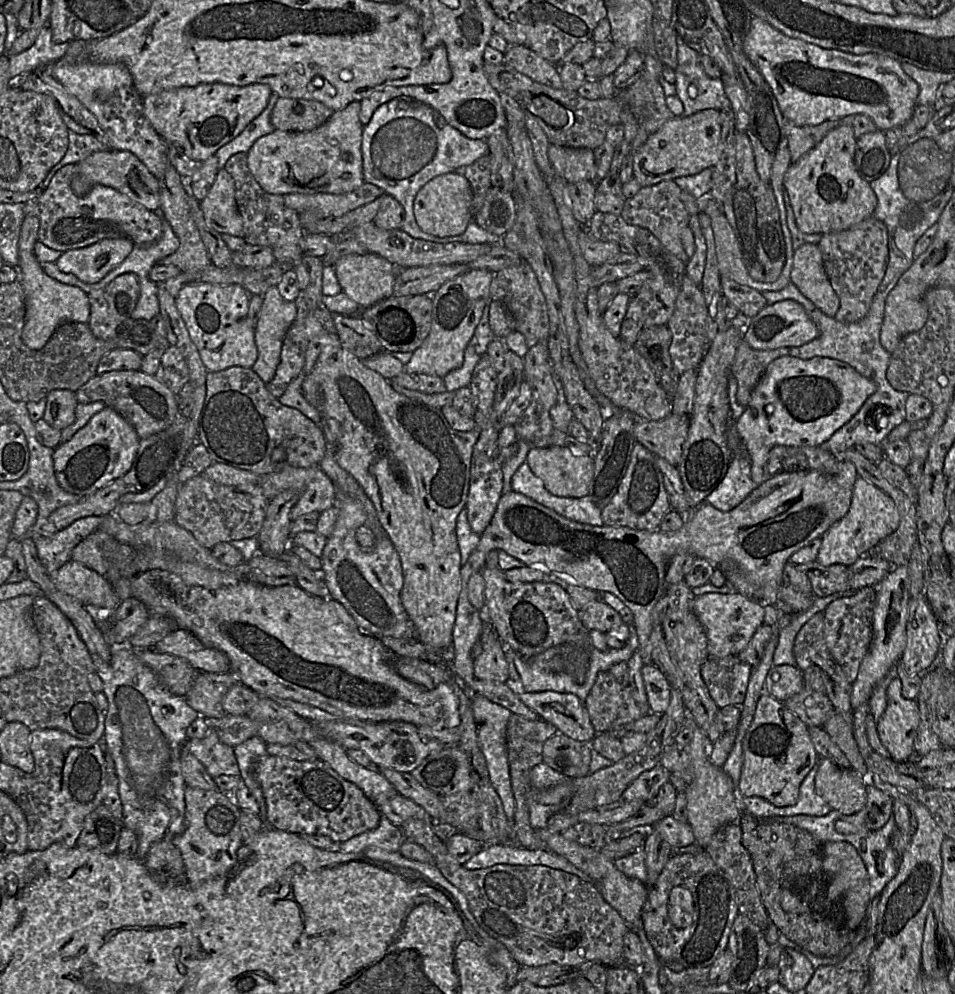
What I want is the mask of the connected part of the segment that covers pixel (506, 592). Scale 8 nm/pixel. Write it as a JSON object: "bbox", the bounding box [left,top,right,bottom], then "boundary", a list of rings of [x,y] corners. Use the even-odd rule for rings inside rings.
{"bbox":[480,568,585,658],"boundary":[[[484,568],[485,581],[484,605],[480,609],[485,618],[495,628],[501,642],[523,658],[542,653],[558,645],[570,642],[579,632],[585,630],[578,617],[578,610],[574,607],[568,593],[556,583],[527,582],[514,583],[506,579],[500,568]]]}

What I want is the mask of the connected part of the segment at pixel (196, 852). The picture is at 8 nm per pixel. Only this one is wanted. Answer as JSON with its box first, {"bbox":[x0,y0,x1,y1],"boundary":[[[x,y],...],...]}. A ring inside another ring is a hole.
{"bbox":[173,786,243,881],"boundary":[[[186,786],[185,829],[173,837],[173,843],[181,850],[192,880],[200,881],[208,876],[214,879],[235,866],[238,850],[243,844],[241,812],[241,808],[230,794]],[[211,872],[213,876],[210,876]]]}

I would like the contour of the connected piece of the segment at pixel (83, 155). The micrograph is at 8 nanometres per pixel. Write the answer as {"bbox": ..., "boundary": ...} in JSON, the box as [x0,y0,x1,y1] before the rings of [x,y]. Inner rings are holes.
{"bbox":[41,130,110,189],"boundary":[[[69,130],[69,147],[62,160],[50,171],[48,177],[41,185],[41,189],[45,189],[52,176],[61,167],[67,164],[77,164],[86,159],[93,153],[110,151],[110,149],[92,135],[80,135]]]}

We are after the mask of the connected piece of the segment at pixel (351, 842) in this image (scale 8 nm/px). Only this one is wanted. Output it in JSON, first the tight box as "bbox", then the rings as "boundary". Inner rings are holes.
{"bbox":[336,816,405,853],"boundary":[[[382,816],[375,829],[354,836],[344,842],[336,843],[339,852],[343,853],[363,853],[370,846],[390,852],[399,852],[405,840],[402,828],[394,826],[386,817]]]}

